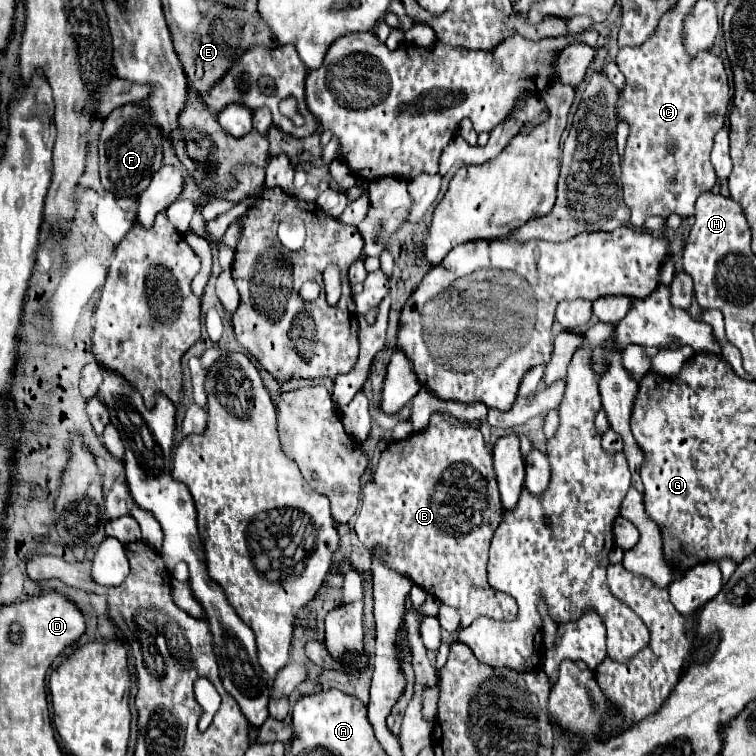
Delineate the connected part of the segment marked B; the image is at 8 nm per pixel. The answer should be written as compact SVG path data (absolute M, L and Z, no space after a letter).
M433 415L427 429L391 443L381 453L373 479L363 486L362 502L355 519L359 541L369 551L381 543L389 551L389 565L395 571L407 575L429 595L459 611L461 627L477 617L491 617L497 621L517 619L517 601L511 595L493 589L487 581L489 543L501 521L501 499L491 465L491 451L483 443L483 435L477 427Z

